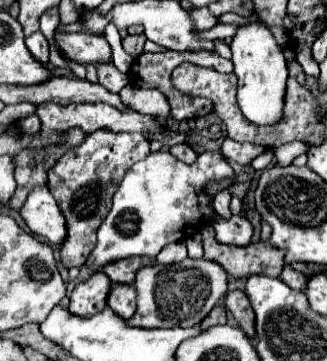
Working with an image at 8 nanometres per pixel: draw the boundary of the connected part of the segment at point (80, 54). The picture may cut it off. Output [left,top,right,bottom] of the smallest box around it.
[56,32,112,64]

